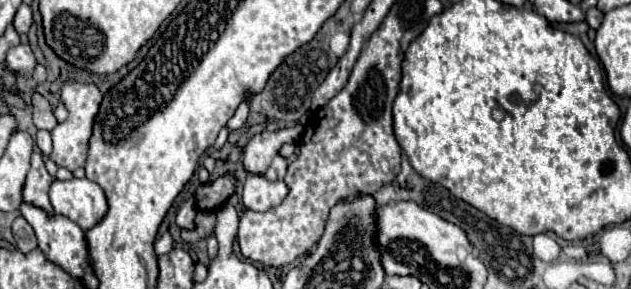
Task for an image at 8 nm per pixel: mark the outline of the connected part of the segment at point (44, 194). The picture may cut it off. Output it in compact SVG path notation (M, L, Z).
M36 149L32 153L32 167L30 167L26 183L24 183L24 201L38 207L38 209L44 209L50 217L54 215L54 209L48 199L48 191L50 191L52 181L54 181L54 177L50 177L50 173L46 171L42 155Z

